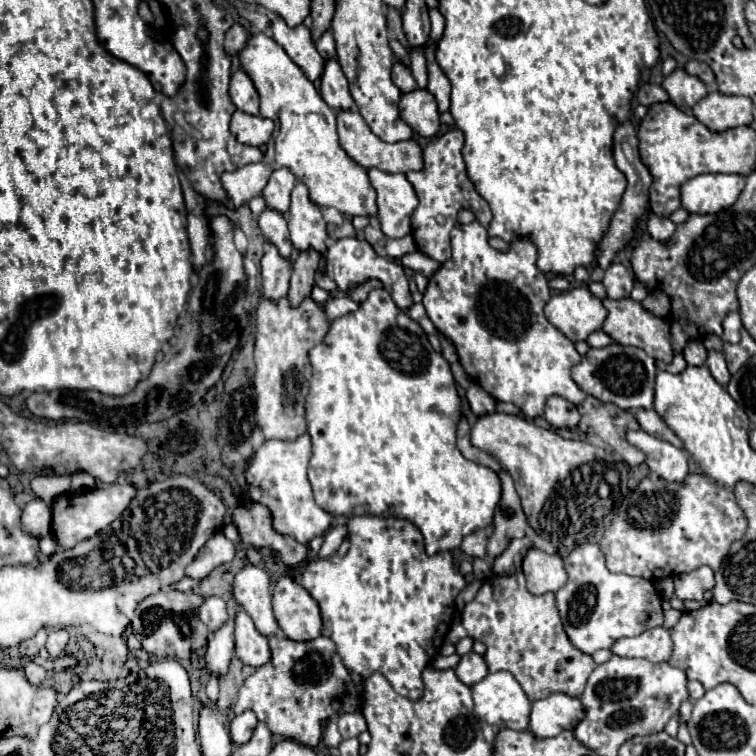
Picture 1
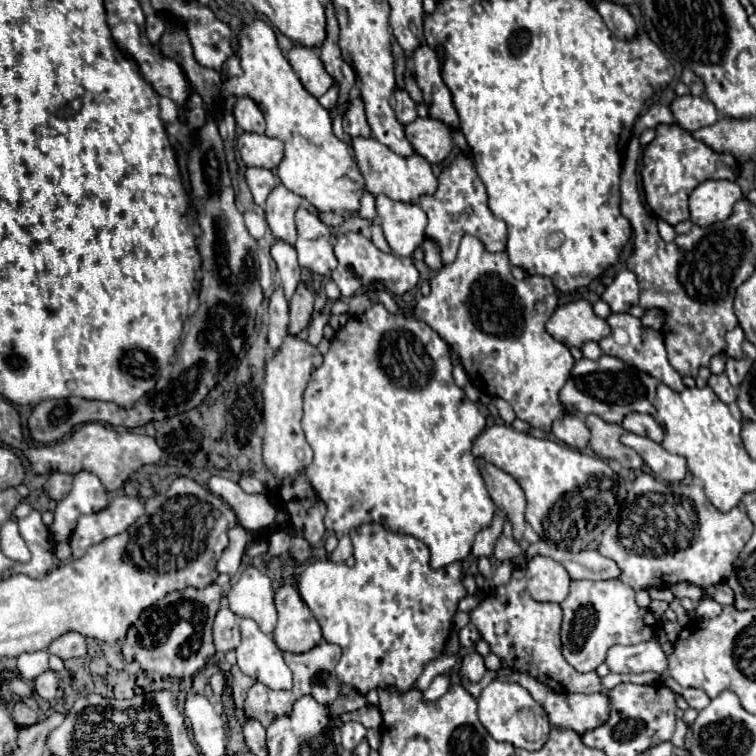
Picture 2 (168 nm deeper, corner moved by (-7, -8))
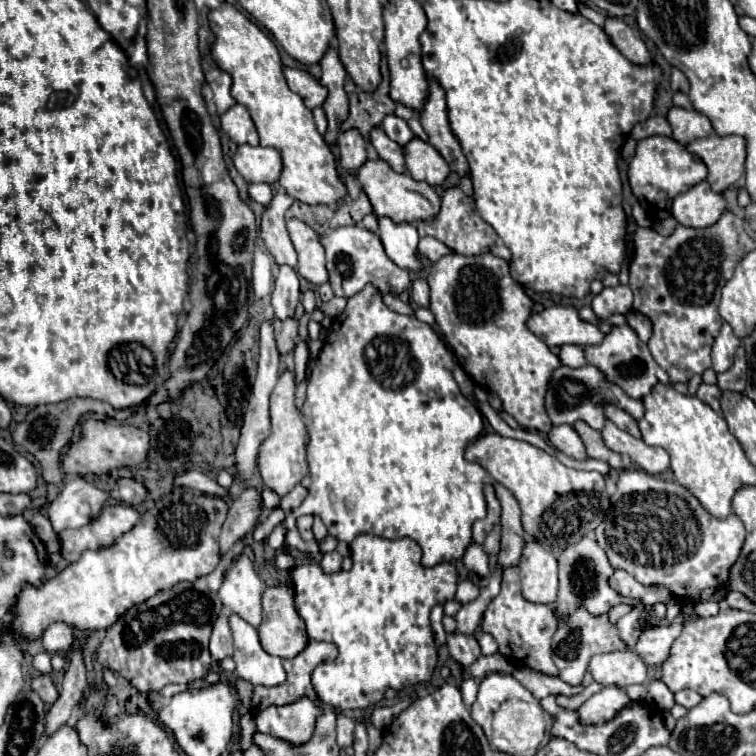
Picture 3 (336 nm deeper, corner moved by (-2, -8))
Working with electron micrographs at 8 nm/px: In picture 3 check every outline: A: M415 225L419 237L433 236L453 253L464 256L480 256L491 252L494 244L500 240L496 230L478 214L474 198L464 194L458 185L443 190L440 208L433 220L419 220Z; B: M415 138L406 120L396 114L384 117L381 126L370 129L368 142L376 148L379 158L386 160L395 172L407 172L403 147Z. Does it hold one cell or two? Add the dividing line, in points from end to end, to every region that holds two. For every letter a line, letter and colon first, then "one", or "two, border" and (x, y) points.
A: one
B: two, border (381, 126), (391, 139), (403, 146)

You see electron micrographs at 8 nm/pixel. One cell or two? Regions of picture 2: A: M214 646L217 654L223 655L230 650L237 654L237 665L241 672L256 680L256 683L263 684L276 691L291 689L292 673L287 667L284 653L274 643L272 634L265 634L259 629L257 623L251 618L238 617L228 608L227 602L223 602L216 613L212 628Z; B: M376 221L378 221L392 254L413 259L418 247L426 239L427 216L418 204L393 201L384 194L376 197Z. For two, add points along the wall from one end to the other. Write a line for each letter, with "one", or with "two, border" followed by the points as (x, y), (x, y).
A: two, border (239, 618), (240, 641), (236, 649)
B: one

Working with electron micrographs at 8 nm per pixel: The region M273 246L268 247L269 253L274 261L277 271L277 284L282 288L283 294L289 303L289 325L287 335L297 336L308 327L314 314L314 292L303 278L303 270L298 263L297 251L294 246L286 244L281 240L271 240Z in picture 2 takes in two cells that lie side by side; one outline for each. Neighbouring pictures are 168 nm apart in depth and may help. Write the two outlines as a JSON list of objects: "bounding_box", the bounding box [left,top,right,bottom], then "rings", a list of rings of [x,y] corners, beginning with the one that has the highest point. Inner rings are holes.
[{"bounding_box":[268,240,304,301],"rings":[[[271,240],[273,246],[268,247],[277,271],[277,284],[282,288],[287,301],[291,301],[298,284],[304,280],[303,270],[298,263],[294,246],[281,240]]]},{"bounding_box":[287,280,314,336],"rings":[[[303,280],[298,284],[289,303],[289,325],[287,335],[297,336],[308,327],[314,314],[314,292]]]}]

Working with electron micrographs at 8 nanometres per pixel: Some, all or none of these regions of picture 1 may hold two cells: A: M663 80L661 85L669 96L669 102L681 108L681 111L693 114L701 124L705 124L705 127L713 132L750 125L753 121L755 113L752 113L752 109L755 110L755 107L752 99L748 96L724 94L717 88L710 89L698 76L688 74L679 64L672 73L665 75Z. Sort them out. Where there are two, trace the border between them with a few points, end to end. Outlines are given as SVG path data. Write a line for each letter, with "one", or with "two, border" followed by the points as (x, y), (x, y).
A: two, border (710, 90), (691, 108), (693, 113)

